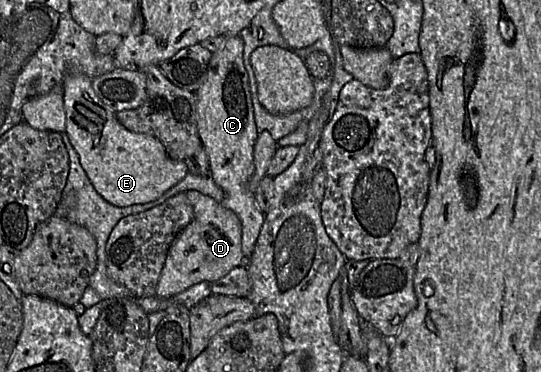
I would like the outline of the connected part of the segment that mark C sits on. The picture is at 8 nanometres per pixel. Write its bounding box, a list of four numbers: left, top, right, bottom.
[197,35,265,265]

